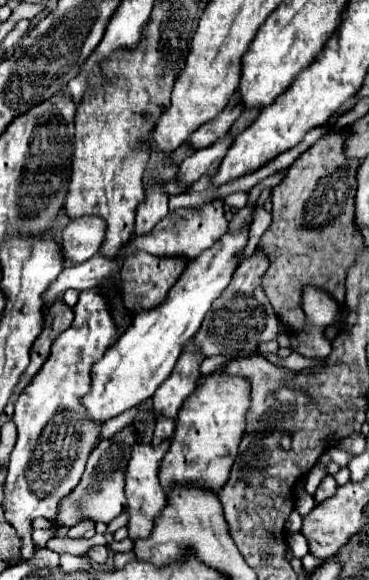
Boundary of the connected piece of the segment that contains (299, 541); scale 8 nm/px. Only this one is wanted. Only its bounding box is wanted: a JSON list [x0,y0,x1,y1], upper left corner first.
[288,531,308,559]

